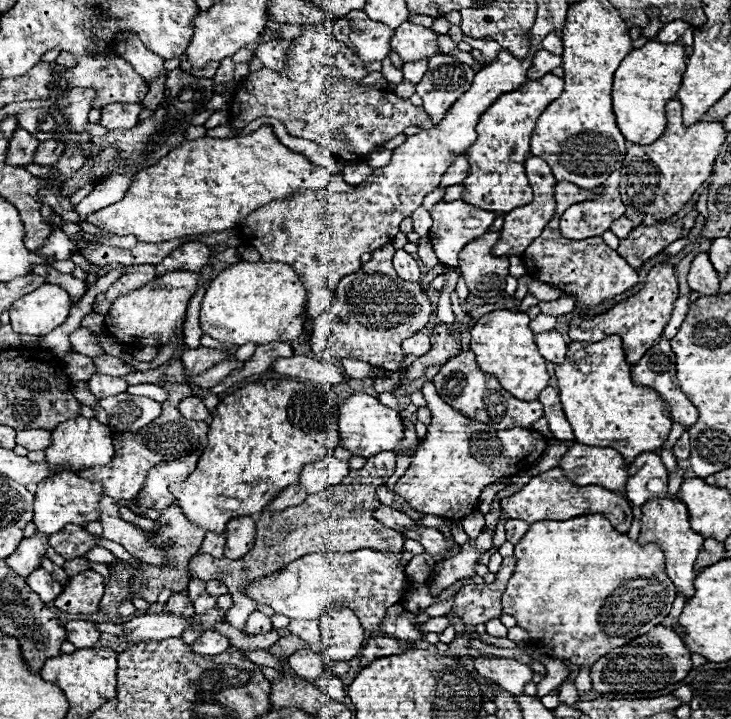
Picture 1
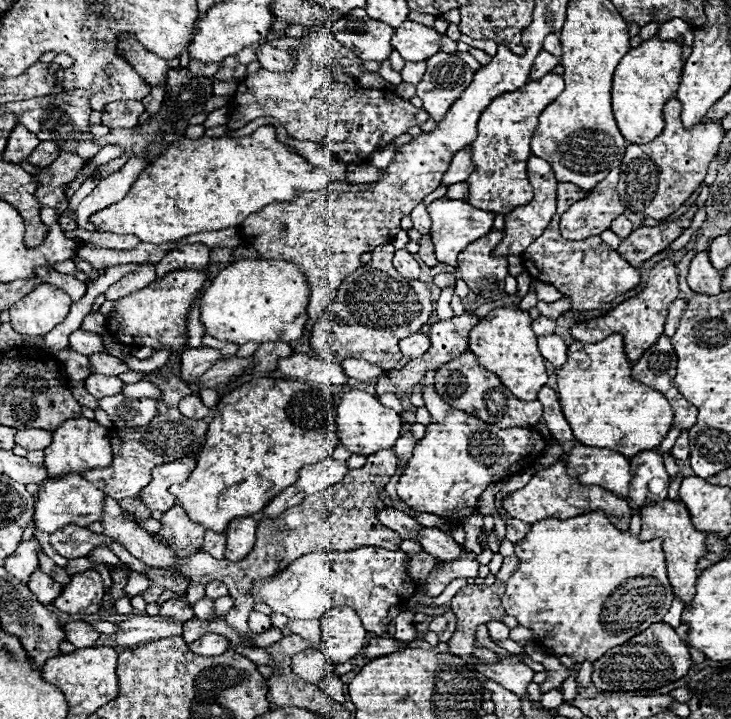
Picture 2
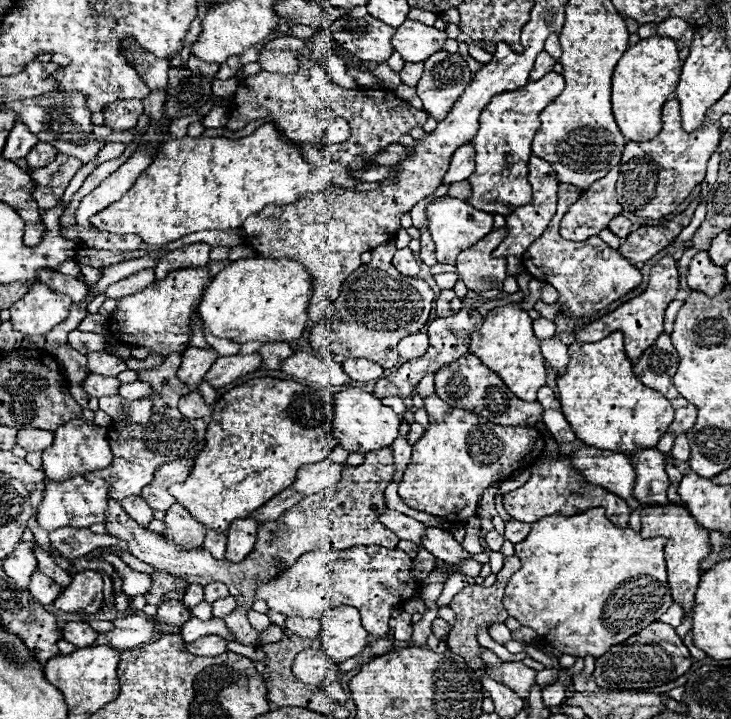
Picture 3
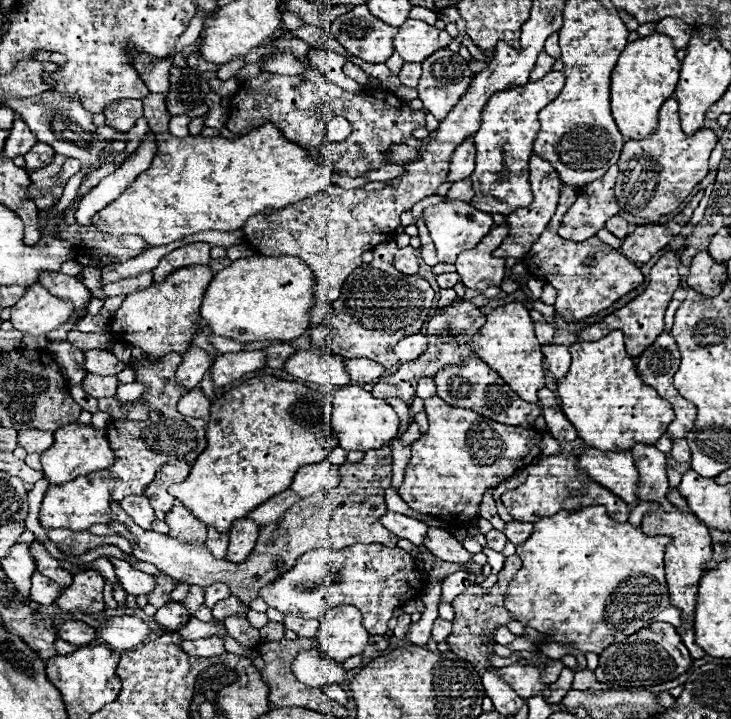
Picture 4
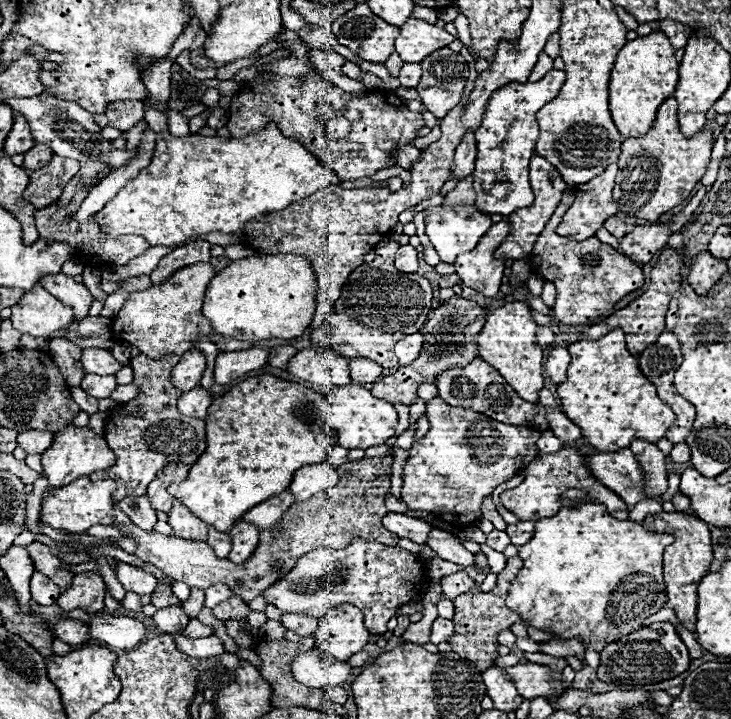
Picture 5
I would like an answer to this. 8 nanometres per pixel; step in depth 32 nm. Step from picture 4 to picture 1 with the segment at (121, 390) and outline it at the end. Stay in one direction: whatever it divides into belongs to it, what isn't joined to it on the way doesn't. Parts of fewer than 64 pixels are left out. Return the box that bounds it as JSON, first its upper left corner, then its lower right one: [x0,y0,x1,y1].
[126,384,167,403]

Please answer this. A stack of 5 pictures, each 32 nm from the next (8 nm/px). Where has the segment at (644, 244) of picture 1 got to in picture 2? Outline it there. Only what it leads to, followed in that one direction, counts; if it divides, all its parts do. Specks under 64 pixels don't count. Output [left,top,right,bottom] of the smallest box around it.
[618,204,696,266]

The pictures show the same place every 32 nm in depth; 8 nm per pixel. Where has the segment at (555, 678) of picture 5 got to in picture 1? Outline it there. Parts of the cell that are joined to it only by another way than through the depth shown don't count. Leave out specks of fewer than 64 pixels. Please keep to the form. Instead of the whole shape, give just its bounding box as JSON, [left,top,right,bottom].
[474,658,534,696]

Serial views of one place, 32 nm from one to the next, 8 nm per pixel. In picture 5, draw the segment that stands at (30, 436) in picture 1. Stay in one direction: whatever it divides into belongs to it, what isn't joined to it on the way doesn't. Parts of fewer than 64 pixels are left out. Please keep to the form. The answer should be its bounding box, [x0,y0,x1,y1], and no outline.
[18,430,54,454]

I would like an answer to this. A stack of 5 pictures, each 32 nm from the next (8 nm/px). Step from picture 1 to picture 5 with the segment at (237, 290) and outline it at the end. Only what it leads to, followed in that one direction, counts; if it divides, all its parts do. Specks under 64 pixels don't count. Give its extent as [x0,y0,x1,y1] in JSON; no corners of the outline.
[202,254,316,340]

